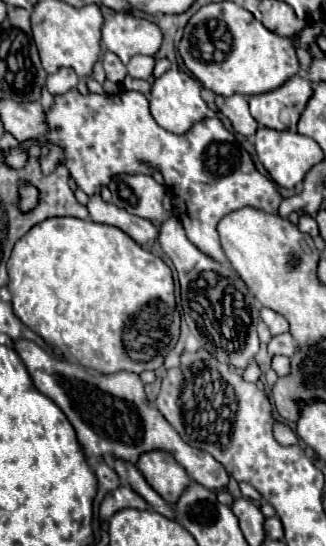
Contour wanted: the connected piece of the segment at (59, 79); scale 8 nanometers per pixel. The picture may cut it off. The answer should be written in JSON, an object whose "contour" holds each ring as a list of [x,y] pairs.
{"contour":[[[59,68],[55,74],[48,75],[46,88],[52,95],[64,94],[71,88],[75,88],[79,82],[73,68]]]}

